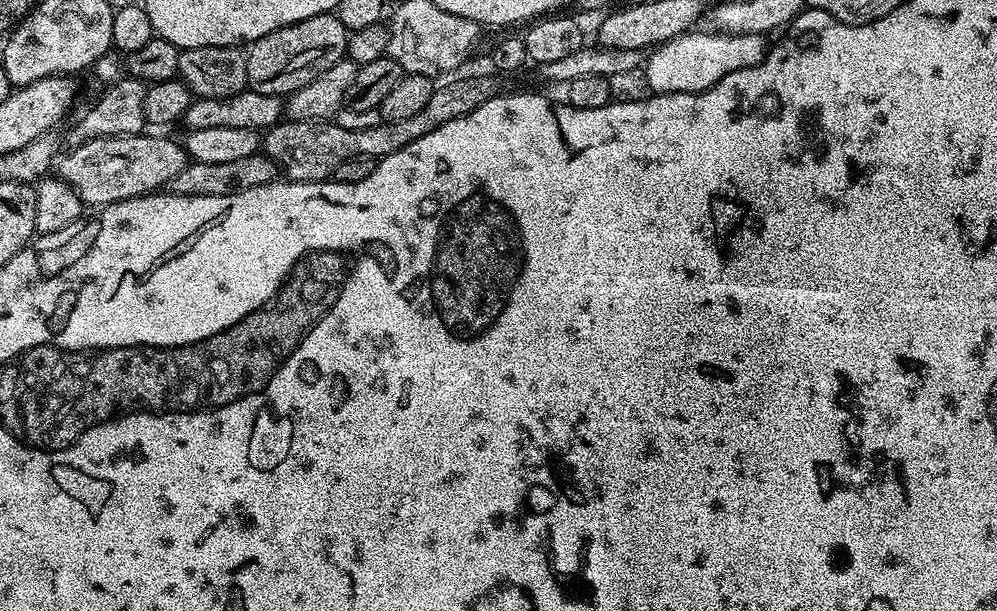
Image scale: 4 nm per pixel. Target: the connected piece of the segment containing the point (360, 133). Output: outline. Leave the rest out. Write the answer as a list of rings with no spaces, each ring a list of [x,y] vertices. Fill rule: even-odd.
[[[468,76],[465,80],[452,80],[449,79],[447,82],[449,84],[444,84],[441,86],[433,87],[432,93],[430,94],[430,102],[426,102],[426,106],[422,106],[422,110],[418,110],[418,114],[413,114],[410,118],[401,118],[398,122],[390,122],[389,120],[381,122],[378,126],[370,126],[366,130],[346,130],[342,126],[338,126],[335,122],[329,122],[327,120],[290,120],[287,118],[281,119],[280,123],[274,125],[272,128],[267,129],[263,133],[262,136],[262,152],[263,155],[269,156],[272,161],[277,166],[277,169],[281,173],[284,172],[289,181],[292,182],[324,182],[329,178],[335,177],[336,171],[338,170],[338,166],[342,166],[342,162],[350,162],[350,158],[358,158],[359,156],[374,156],[374,157],[382,157],[389,156],[390,154],[394,154],[398,150],[402,150],[402,146],[410,146],[410,142],[414,142],[414,138],[422,138],[422,134],[430,134],[430,130],[438,130],[438,126],[442,126],[446,122],[454,122],[458,118],[462,118],[466,114],[470,114],[470,110],[474,110],[478,106],[482,106],[482,102],[486,102],[490,98],[494,98],[498,95],[498,88],[496,88],[496,84],[491,80],[488,76]]]

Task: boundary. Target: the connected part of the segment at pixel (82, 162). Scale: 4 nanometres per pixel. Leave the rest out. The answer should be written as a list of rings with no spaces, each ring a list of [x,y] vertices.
[[[107,136],[94,138],[84,144],[75,145],[72,152],[65,151],[59,157],[54,172],[59,179],[67,182],[85,205],[103,206],[129,200],[135,196],[146,196],[167,189],[190,157],[184,151],[183,143],[167,140],[164,136]]]

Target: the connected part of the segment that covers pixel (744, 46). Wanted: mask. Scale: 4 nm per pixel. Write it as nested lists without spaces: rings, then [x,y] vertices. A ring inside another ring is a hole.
[[[693,30],[682,36],[670,38],[664,44],[658,44],[647,53],[642,67],[646,78],[650,82],[653,93],[674,94],[675,92],[707,92],[710,86],[714,86],[726,74],[734,74],[734,70],[746,70],[750,66],[758,66],[766,58],[770,47],[770,40],[763,32],[758,34],[707,34],[703,36],[699,30]]]

